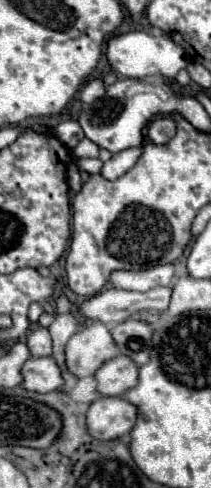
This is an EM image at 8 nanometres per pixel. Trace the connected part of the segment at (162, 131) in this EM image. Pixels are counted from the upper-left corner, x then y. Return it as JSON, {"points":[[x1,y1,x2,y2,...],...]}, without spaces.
{"points":[[158,118,148,126,148,140,154,144,166,144,176,134,176,122,172,118]]}

